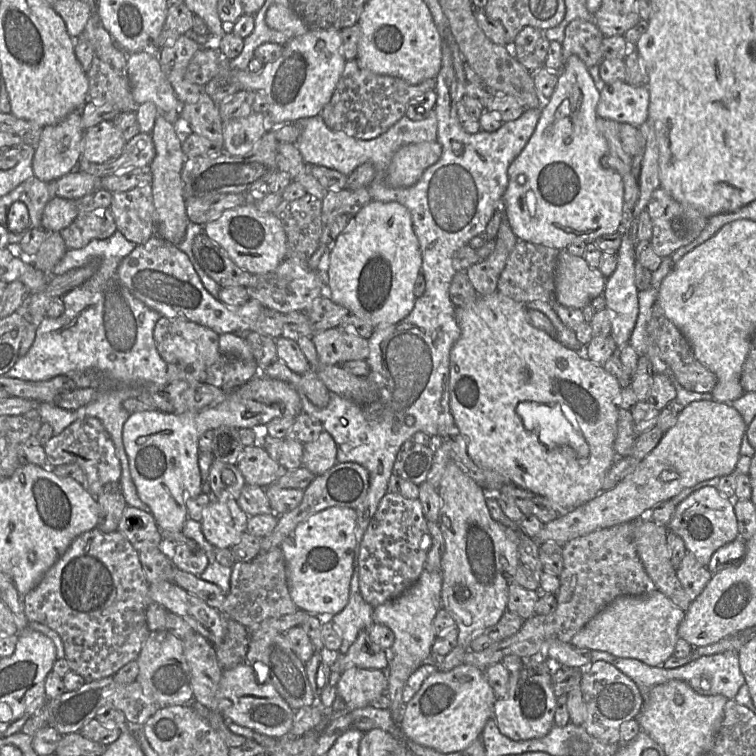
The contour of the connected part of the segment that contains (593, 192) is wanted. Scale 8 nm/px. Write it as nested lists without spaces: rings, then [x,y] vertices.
[[[571,55],[558,73],[551,97],[542,103],[533,134],[508,167],[502,211],[517,239],[562,250],[573,242],[591,243],[602,235],[619,231],[623,219],[624,188],[622,175],[602,164],[608,143],[596,124],[599,98],[599,85],[593,81],[588,67],[578,56]]]

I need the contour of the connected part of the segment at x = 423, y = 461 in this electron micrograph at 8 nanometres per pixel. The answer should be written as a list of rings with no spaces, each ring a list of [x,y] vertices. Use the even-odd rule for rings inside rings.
[[[408,439],[397,453],[393,472],[419,486],[427,480],[432,460],[433,453],[428,446]]]

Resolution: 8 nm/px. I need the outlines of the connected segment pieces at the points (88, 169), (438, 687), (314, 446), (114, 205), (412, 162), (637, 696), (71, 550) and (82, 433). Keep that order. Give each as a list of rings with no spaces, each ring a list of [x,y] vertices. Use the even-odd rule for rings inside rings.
[[[139,132],[129,140],[121,155],[105,163],[93,163],[80,158],[78,171],[98,177],[122,174],[136,168],[150,166],[156,154],[150,133]]]
[[[463,663],[448,672],[437,670],[405,704],[401,729],[407,738],[422,746],[445,754],[462,752],[480,738],[496,699],[484,671],[475,666]]]
[[[322,431],[317,439],[304,444],[302,466],[315,476],[324,474],[336,463],[337,448],[327,431]]]
[[[151,185],[112,192],[110,209],[117,230],[127,240],[140,245],[155,234],[155,209]]]
[[[435,142],[411,143],[402,146],[393,155],[388,168],[388,184],[393,188],[415,185],[425,170],[442,155],[442,146]]]
[[[594,661],[588,667],[579,668],[586,668],[581,681],[581,691],[586,706],[584,728],[591,736],[603,743],[618,743],[621,724],[631,719],[637,720],[644,703],[637,685],[618,668],[606,661]]]
[[[95,527],[78,536],[39,584],[22,599],[28,621],[39,622],[56,631],[62,639],[70,670],[91,682],[114,676],[125,664],[138,659],[150,634],[146,621],[146,609],[152,602],[149,585],[139,552],[131,543],[118,530],[104,533]]]
[[[84,417],[70,424],[44,446],[48,467],[75,463],[84,471],[86,490],[97,500],[98,494],[107,484],[117,484],[121,477],[121,465],[116,456],[114,443],[102,422],[94,417]]]

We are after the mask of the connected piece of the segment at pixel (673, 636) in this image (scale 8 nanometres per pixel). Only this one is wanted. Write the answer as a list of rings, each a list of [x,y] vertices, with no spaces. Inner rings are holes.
[[[655,590],[639,596],[619,596],[591,619],[570,641],[577,648],[605,651],[621,658],[634,658],[655,667],[670,658],[678,640],[678,627],[686,612]]]

